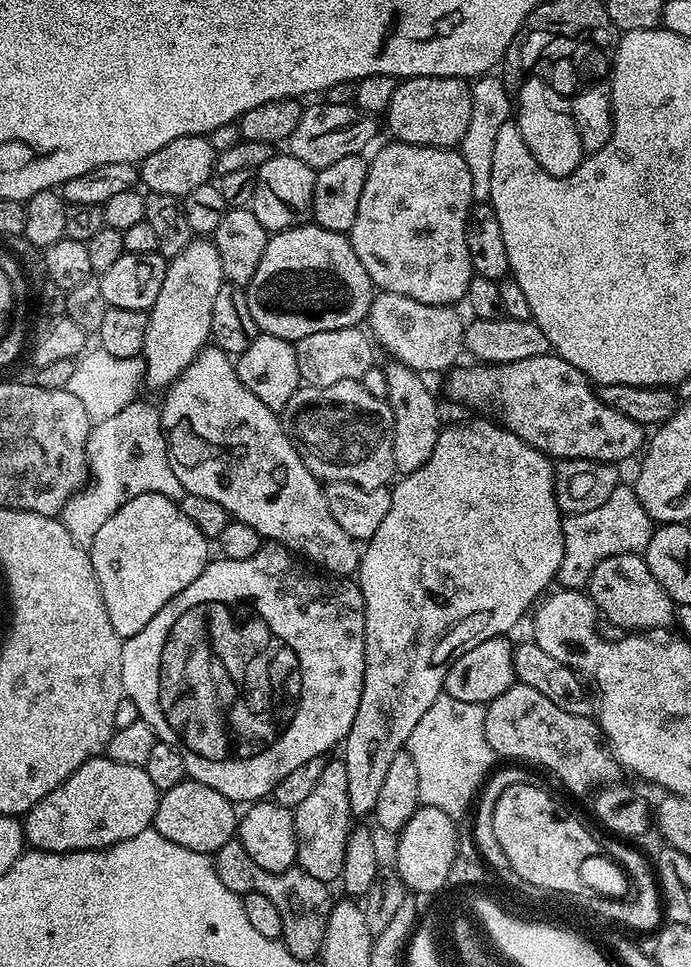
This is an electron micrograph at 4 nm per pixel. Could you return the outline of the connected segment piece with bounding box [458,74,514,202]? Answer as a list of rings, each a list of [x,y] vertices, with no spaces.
[[[496,74],[475,77],[470,84],[470,123],[466,135],[458,145],[462,162],[470,170],[472,198],[476,202],[490,201],[490,174],[494,174],[494,142],[498,130],[506,126],[514,116],[514,96],[506,90],[503,79]]]

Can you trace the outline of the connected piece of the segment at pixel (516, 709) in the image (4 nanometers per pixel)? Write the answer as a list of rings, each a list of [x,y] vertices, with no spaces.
[[[522,683],[511,684],[509,688],[505,690],[502,694],[498,694],[498,698],[494,698],[484,709],[484,729],[486,730],[486,742],[490,742],[493,753],[497,757],[505,756],[505,761],[508,762],[520,762],[516,760],[529,760],[532,764],[541,764],[544,768],[549,768],[570,791],[576,796],[584,796],[589,792],[589,794],[595,793],[597,790],[603,788],[605,785],[610,785],[617,783],[621,779],[622,769],[618,761],[616,761],[615,756],[612,755],[612,749],[608,747],[605,739],[604,733],[600,731],[600,725],[595,719],[591,720],[591,715],[588,714],[570,714],[566,710],[562,710],[558,706],[554,706],[554,702],[550,702],[550,698],[546,698],[546,694],[538,694],[538,690],[534,690],[534,686],[526,686]]]

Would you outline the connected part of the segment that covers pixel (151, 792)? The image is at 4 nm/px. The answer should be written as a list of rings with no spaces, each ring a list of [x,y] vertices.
[[[107,758],[88,760],[66,782],[62,782],[42,802],[38,802],[23,817],[25,841],[38,852],[81,852],[95,848],[109,848],[118,842],[126,842],[126,838],[134,838],[134,834],[145,835],[152,827],[152,819],[158,810],[160,793],[156,791],[154,782],[146,775],[144,767],[126,766],[122,762],[114,762]]]

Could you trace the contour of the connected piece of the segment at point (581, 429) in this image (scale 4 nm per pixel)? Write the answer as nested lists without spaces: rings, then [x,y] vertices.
[[[558,355],[522,358],[518,362],[509,364],[480,362],[475,366],[477,368],[456,366],[447,373],[449,398],[465,404],[468,408],[477,408],[480,411],[477,413],[491,414],[503,427],[518,434],[522,442],[534,446],[550,458],[555,458],[557,461],[601,460],[603,464],[616,464],[621,462],[620,460],[630,459],[636,451],[639,453],[645,447],[645,429],[630,418],[626,418],[626,414],[602,402],[599,391],[593,387],[588,377],[583,376],[578,369],[570,366],[570,362],[566,362]]]

